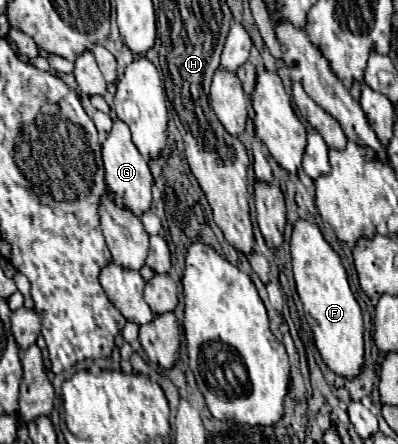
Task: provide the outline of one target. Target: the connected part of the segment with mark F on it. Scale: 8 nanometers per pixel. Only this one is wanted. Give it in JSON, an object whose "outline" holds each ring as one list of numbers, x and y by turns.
{"outline":[[302,218,294,224,290,250,292,250,292,270,296,280,296,292,306,310,306,320,312,332,316,332,314,342,316,342,316,348,320,350,322,360,328,364,330,370,334,370,340,376,352,378,354,374,360,374,360,368,364,364,362,310,350,290,348,276,338,254,324,240,318,226]]}

